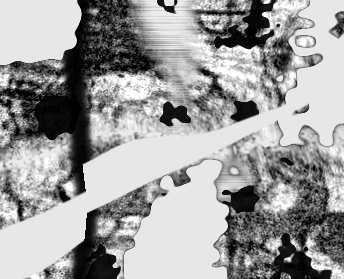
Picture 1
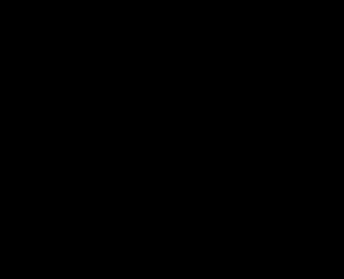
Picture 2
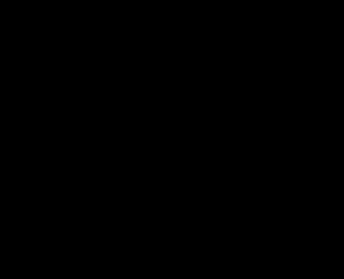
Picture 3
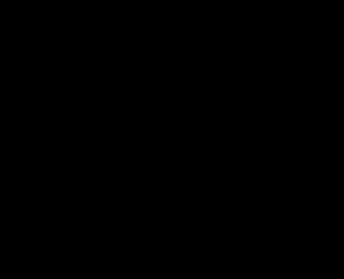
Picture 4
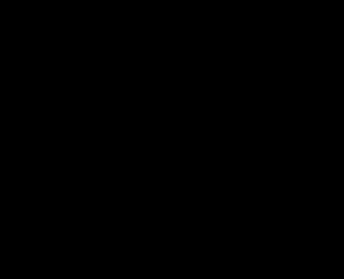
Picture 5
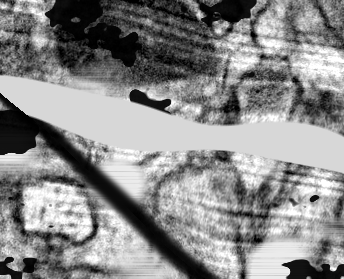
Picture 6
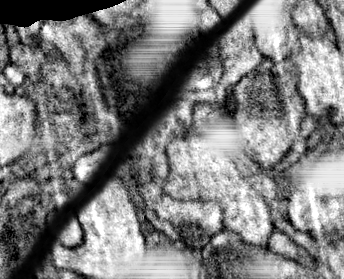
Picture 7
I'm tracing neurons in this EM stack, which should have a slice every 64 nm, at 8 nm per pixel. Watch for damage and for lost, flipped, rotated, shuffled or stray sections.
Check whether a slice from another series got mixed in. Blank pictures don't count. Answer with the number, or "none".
none

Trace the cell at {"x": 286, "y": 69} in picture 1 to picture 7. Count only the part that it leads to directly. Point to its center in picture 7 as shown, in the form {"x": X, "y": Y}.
{"x": 333, "y": 88}

